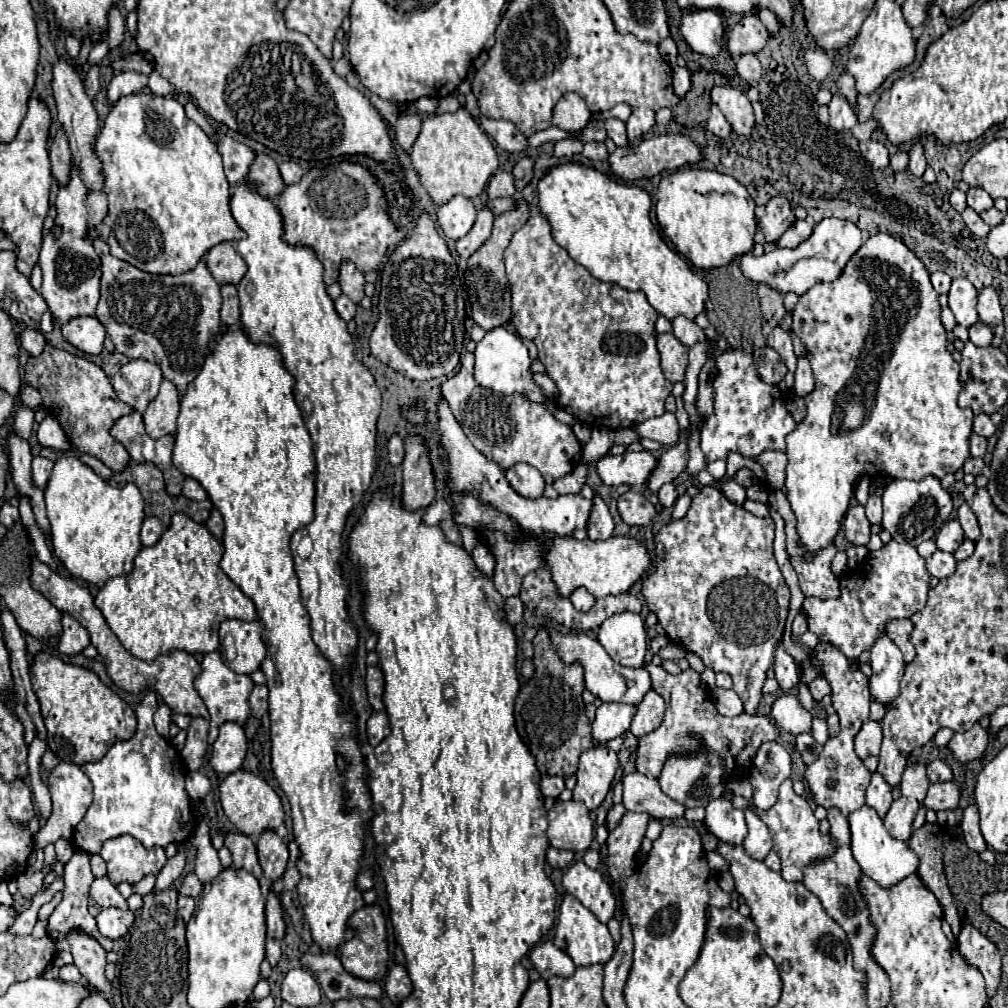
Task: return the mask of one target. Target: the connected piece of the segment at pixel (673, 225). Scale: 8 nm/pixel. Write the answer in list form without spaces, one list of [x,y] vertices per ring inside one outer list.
[[[679,169],[665,175],[657,189],[655,215],[663,235],[681,255],[701,269],[723,267],[733,257],[753,249],[753,237],[757,231],[753,211],[755,201],[739,181],[731,175],[709,169]]]

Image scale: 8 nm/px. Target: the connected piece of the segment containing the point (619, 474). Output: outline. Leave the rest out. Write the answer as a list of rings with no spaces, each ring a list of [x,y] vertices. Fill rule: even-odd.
[[[627,451],[623,455],[603,455],[589,463],[599,479],[609,487],[645,485],[647,473],[655,469],[655,455],[649,451]]]

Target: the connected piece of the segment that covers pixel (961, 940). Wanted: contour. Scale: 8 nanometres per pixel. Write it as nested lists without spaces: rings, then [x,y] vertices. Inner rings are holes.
[[[963,925],[961,935],[957,937],[957,949],[971,967],[981,971],[987,985],[987,997],[993,997],[1001,981],[999,949],[971,925]]]

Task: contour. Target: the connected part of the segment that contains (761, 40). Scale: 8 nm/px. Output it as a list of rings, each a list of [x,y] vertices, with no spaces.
[[[745,15],[737,25],[727,31],[727,51],[731,57],[745,53],[757,55],[767,43],[767,29],[757,15]]]

